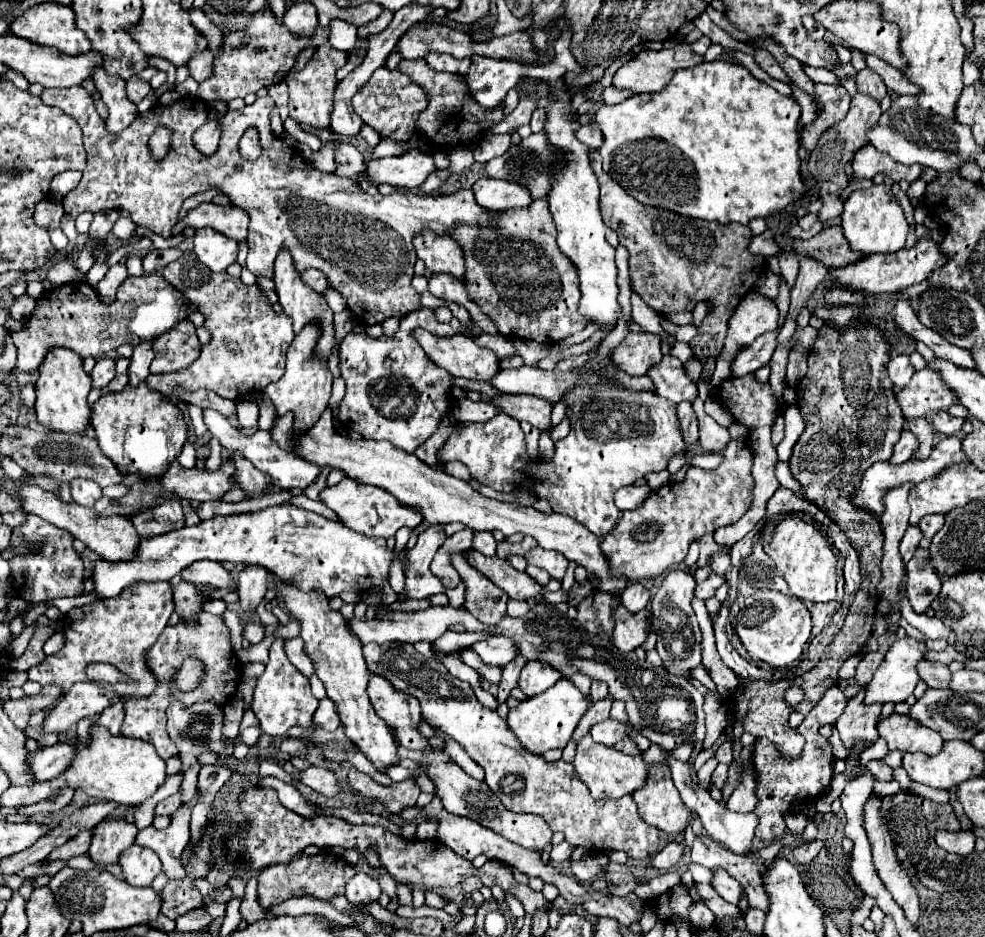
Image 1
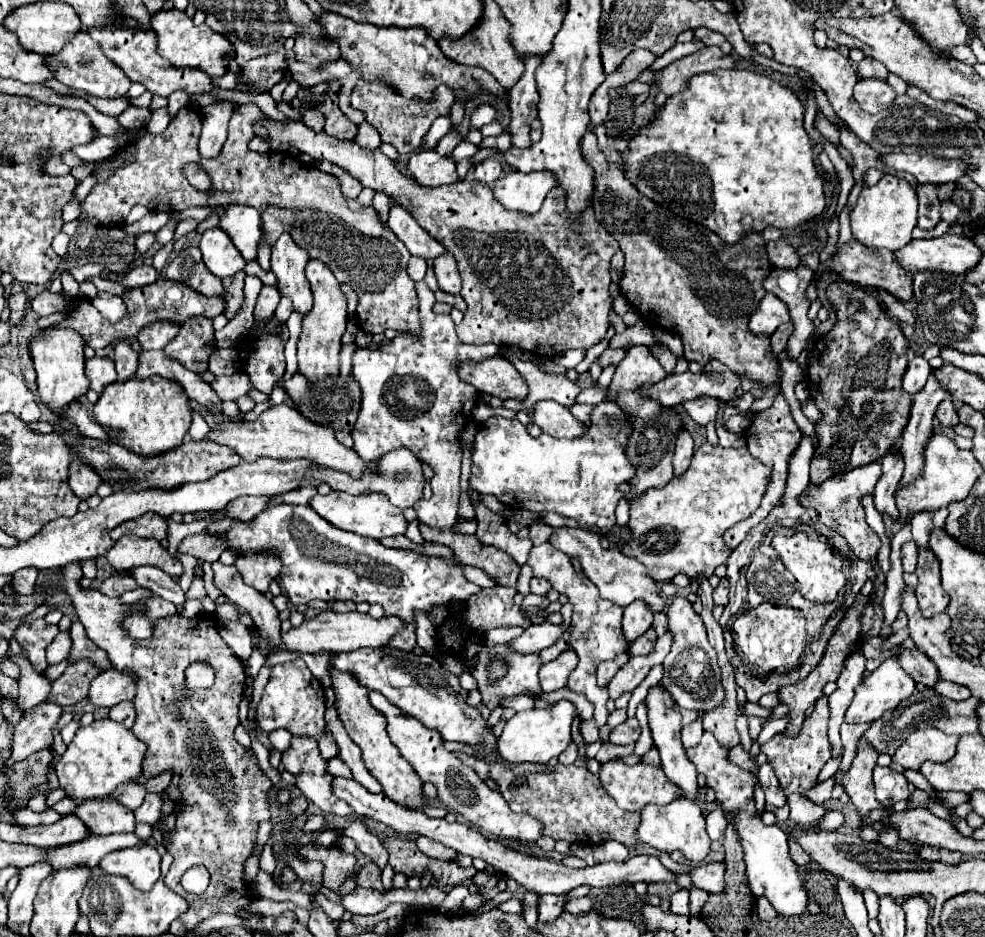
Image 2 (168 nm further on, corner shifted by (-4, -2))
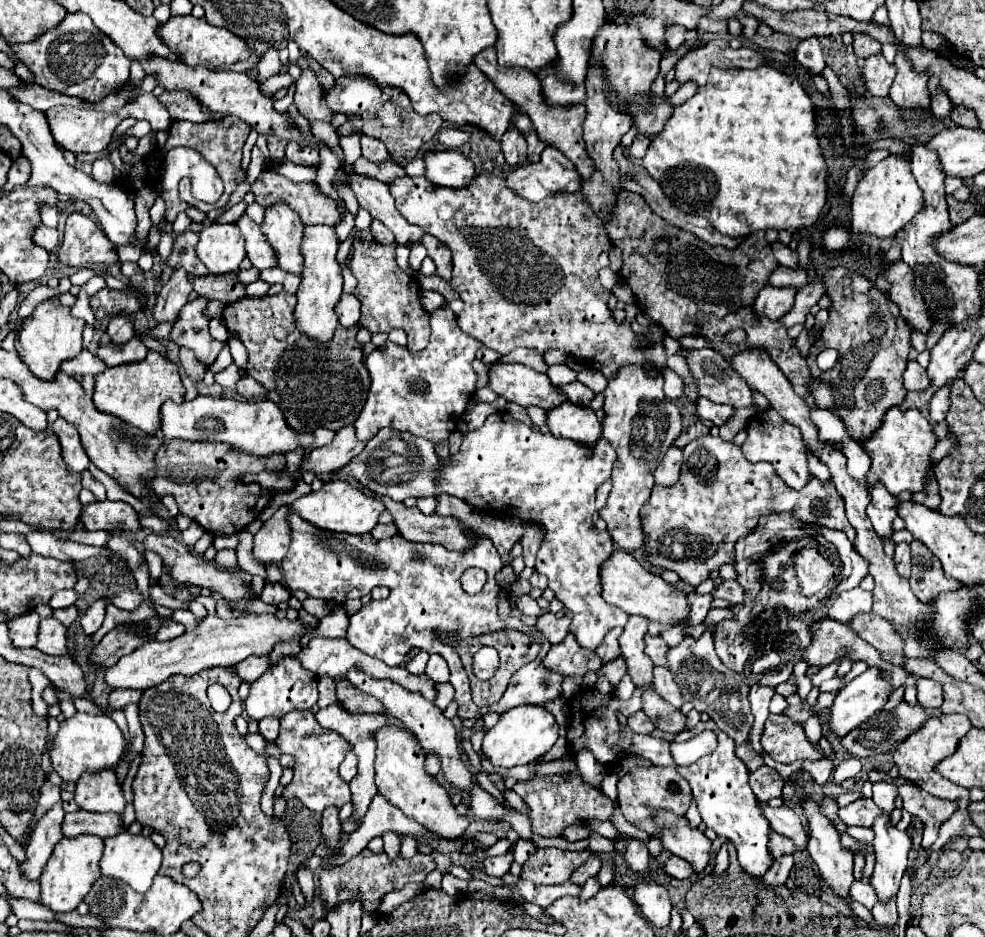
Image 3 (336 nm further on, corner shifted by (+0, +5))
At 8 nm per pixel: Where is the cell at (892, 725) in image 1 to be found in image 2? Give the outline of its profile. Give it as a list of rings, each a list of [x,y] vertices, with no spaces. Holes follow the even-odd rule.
[[[921,728],[909,734],[907,740],[895,750],[893,762],[903,768],[917,770],[925,760],[947,762],[955,754],[959,736],[947,736],[937,728]]]

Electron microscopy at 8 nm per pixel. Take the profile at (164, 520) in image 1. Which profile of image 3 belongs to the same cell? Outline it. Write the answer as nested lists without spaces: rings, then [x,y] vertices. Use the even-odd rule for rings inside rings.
[[[95,501],[83,507],[81,511],[81,521],[87,531],[113,531],[115,525],[117,529],[123,531],[137,531],[139,525],[139,515],[135,509],[123,501]]]

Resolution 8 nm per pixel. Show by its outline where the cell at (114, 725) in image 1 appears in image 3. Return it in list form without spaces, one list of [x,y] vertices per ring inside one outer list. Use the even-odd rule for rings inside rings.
[[[113,689],[109,695],[109,705],[113,709],[123,709],[127,703],[139,703],[141,689]]]

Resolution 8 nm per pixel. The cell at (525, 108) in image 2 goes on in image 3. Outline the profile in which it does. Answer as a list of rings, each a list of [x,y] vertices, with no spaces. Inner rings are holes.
[[[511,131],[501,139],[501,153],[511,167],[527,163],[527,143],[519,131]]]

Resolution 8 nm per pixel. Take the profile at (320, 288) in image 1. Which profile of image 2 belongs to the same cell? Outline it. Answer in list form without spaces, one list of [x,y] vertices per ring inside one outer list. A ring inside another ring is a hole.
[[[309,260],[307,280],[311,282],[313,290],[313,310],[309,312],[307,322],[303,322],[303,330],[297,342],[297,360],[299,360],[299,374],[303,374],[309,384],[313,384],[317,380],[325,380],[339,374],[339,350],[341,350],[341,336],[347,324],[347,302],[343,292],[339,290],[337,278],[323,262]]]

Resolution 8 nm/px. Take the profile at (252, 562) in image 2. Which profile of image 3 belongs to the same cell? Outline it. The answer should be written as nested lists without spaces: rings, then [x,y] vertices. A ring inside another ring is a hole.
[[[281,505],[265,523],[263,527],[257,531],[255,535],[255,547],[253,547],[253,555],[269,565],[279,565],[289,549],[291,543],[291,527],[287,521],[289,515],[289,507]]]

